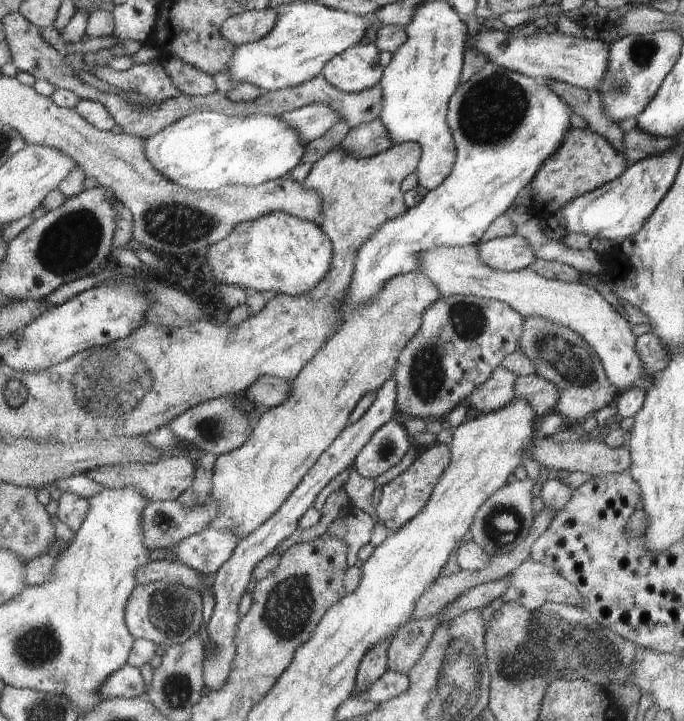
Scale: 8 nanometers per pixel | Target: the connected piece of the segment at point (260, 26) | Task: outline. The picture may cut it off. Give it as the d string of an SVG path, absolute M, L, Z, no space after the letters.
M272 7L263 11L246 11L230 17L223 26L224 36L239 47L267 39L276 28L279 11Z

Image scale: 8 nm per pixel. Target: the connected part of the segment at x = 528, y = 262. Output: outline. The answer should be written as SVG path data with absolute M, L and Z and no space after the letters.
M518 233L498 237L478 244L480 258L499 271L521 271L530 268L537 259L531 243Z

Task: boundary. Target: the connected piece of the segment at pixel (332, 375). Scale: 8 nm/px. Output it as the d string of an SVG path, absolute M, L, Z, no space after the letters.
M423 270L416 271L393 278L376 299L365 304L353 315L346 316L343 327L292 382L293 389L289 392L288 400L280 406L264 410L252 438L241 449L219 457L212 498L217 502L221 513L211 528L234 529L242 540L270 521L288 502L333 442L348 428L350 417L362 399L376 393L395 377L403 350L423 328L427 310L442 297L443 291L432 277Z

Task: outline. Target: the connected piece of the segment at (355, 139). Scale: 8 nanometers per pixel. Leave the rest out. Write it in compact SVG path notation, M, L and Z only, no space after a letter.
M382 119L354 127L343 148L358 159L369 159L390 150L396 144Z

